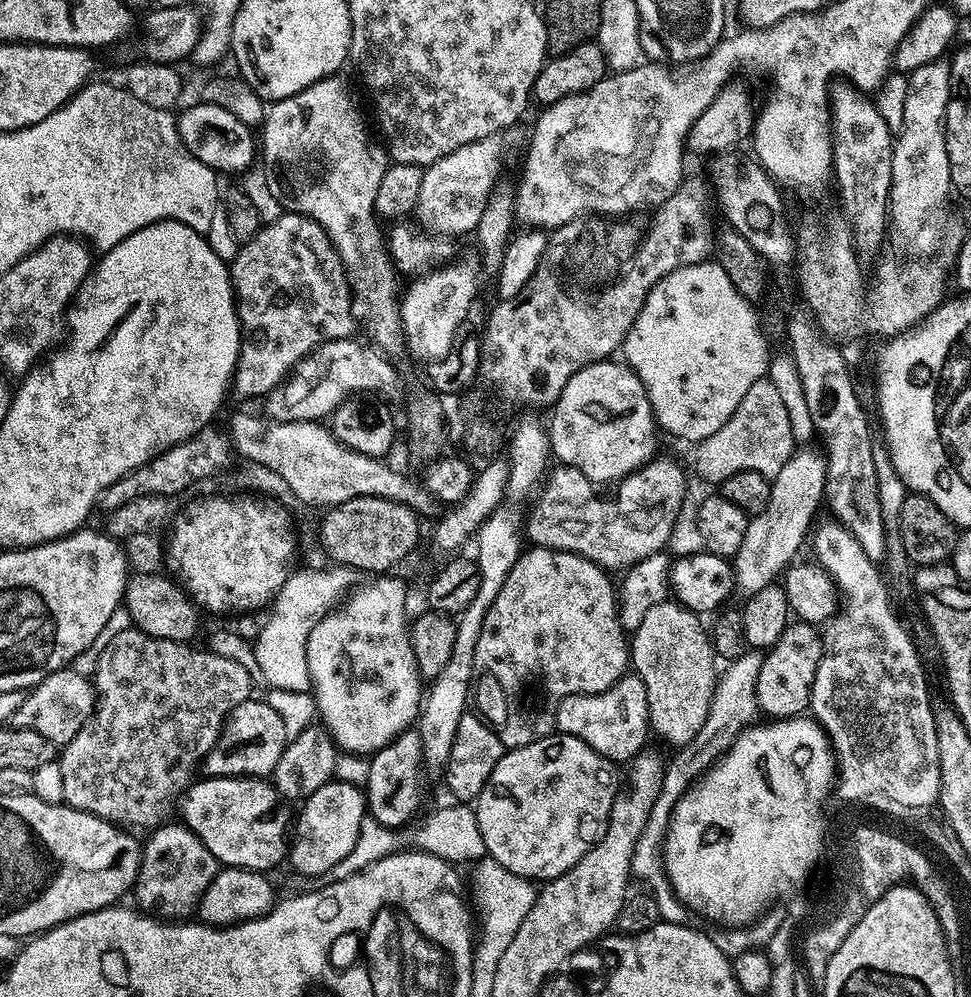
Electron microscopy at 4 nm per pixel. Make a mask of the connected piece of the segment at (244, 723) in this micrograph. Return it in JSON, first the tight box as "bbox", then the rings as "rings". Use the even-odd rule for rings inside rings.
{"bbox":[202,698,288,778],"rings":[[[250,698],[242,702],[228,716],[224,728],[220,731],[218,742],[204,757],[202,768],[209,777],[243,776],[245,778],[268,778],[278,766],[278,758],[282,758],[284,745],[288,743],[286,726],[278,714],[263,699]]]}

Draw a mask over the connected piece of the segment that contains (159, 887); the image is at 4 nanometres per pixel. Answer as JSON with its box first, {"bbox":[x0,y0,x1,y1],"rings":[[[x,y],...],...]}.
{"bbox":[134,822,218,922],"rings":[[[165,822],[142,844],[140,869],[134,885],[135,903],[145,913],[168,922],[180,922],[197,911],[208,884],[216,877],[218,862],[210,850],[183,823]]]}

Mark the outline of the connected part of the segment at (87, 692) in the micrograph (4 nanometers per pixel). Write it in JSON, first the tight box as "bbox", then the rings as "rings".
{"bbox":[11,666,98,746],"rings":[[[72,666],[59,668],[25,695],[11,723],[20,729],[32,729],[50,743],[63,746],[71,742],[78,730],[82,730],[84,723],[95,712],[97,703],[98,693],[89,677],[76,672]]]}

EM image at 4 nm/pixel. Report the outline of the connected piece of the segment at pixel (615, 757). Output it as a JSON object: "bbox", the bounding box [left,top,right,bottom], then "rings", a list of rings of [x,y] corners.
{"bbox":[554,674,650,762],"rings":[[[625,674],[618,682],[614,682],[614,686],[598,694],[567,696],[556,707],[554,728],[557,733],[586,742],[586,746],[598,750],[598,754],[607,760],[630,762],[639,752],[645,751],[647,744],[644,743],[650,737],[646,686],[642,678],[635,674]]]}

